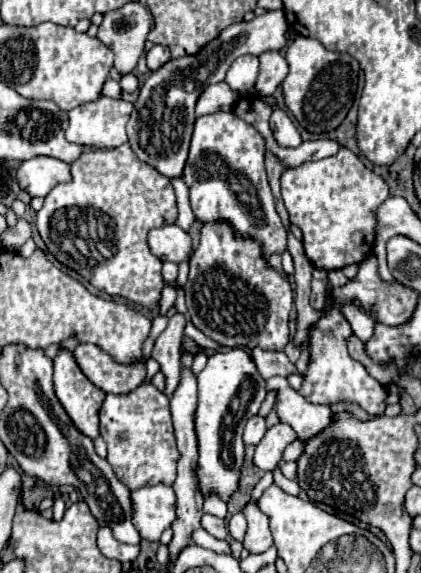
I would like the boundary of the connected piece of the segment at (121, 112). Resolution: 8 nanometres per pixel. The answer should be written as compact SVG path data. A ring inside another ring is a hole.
M100 97L92 103L84 103L76 109L72 109L70 115L70 125L66 131L66 139L70 143L80 143L84 147L96 147L96 149L114 149L120 147L122 143L128 141L126 137L126 123L130 119L134 105L126 103L122 99L110 99L110 97Z

